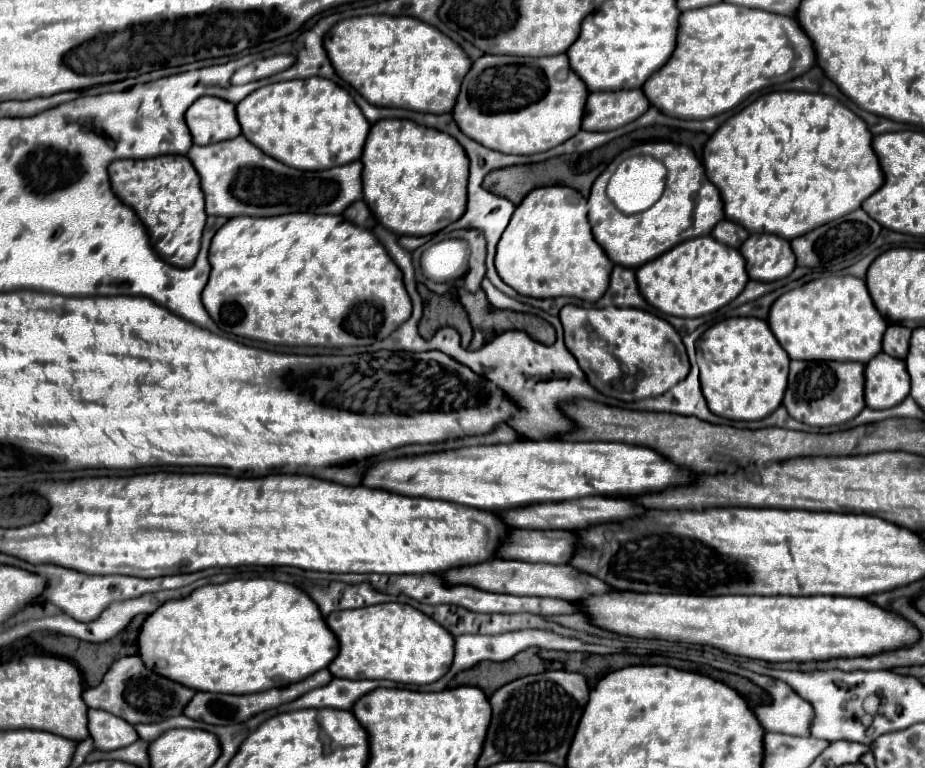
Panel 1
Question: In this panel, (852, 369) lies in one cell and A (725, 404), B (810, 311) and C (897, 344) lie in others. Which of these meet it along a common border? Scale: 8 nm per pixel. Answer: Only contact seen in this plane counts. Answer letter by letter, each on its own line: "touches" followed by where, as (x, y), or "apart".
A: touches (787, 382)
B: touches (828, 360)
C: apart

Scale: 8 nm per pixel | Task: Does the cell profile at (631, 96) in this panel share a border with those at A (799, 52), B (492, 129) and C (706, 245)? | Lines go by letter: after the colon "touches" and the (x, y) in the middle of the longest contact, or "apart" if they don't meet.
A: touches (646, 95)
B: touches (584, 110)
C: apart

